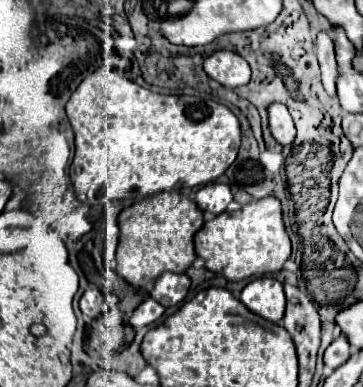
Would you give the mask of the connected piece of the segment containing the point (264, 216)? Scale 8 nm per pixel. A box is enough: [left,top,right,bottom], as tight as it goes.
[195,197,291,281]

